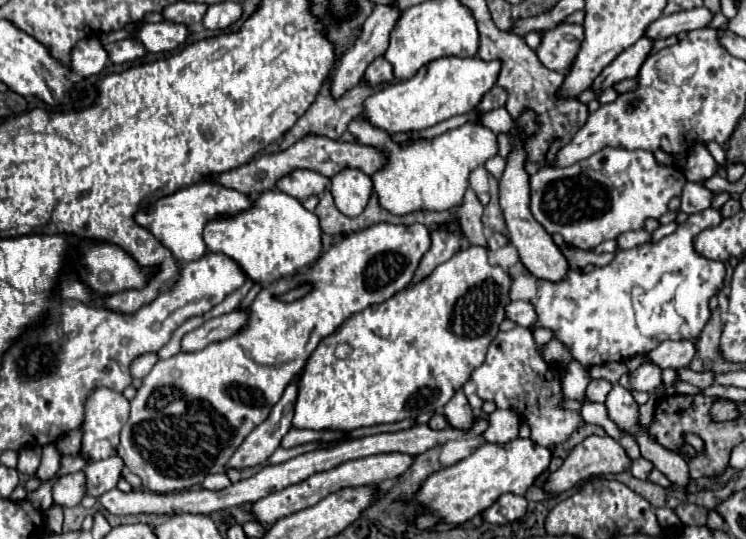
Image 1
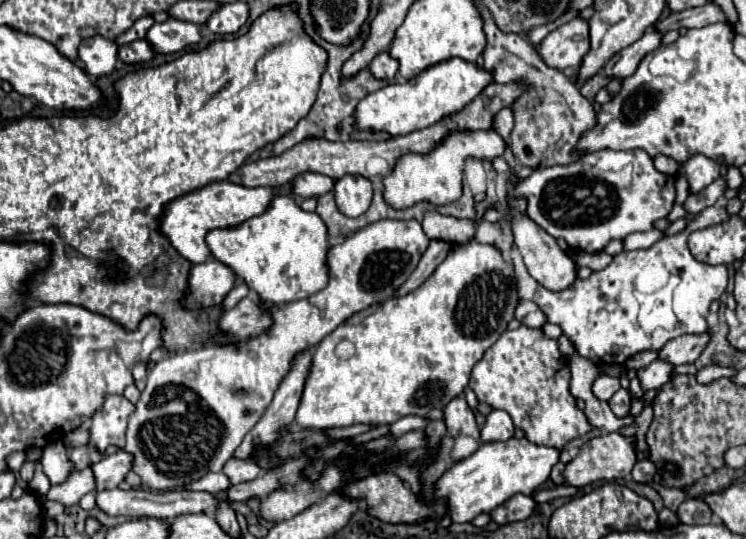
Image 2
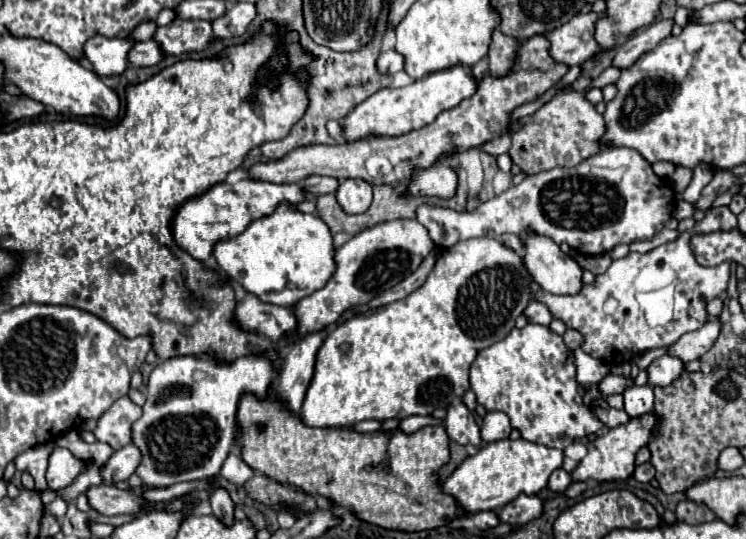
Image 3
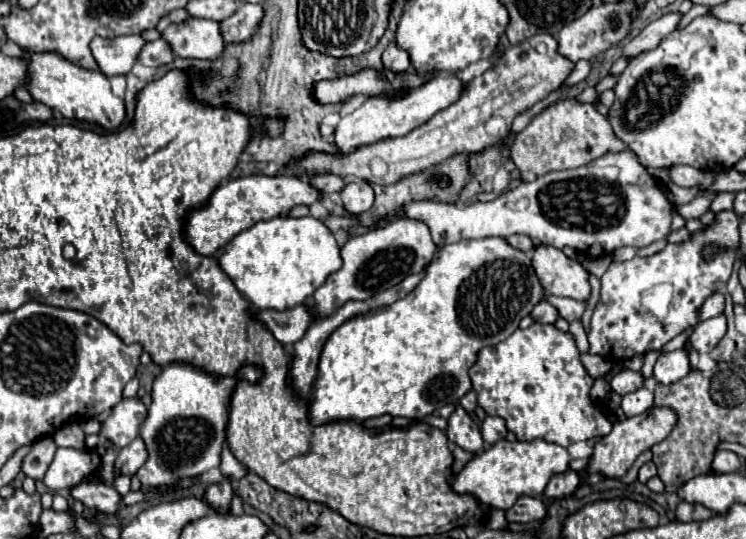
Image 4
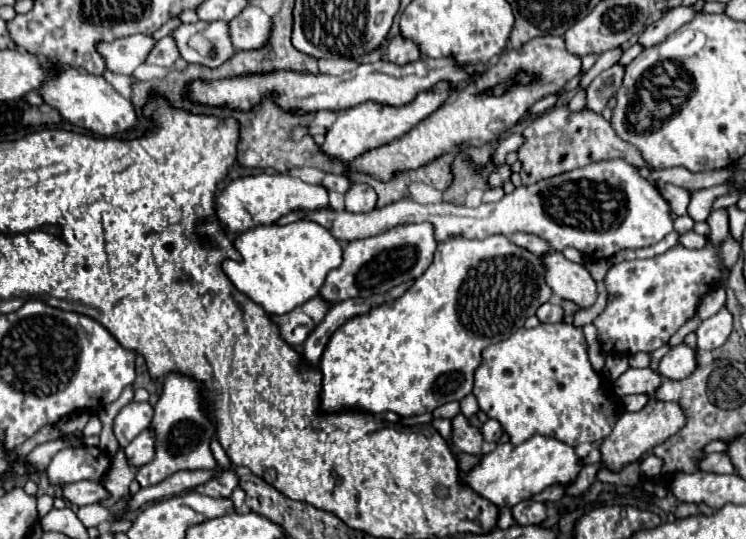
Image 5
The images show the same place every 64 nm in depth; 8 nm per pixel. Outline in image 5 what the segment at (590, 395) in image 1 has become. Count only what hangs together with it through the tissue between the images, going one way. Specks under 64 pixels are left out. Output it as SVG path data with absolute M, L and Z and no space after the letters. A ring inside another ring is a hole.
M630 368L614 382L614 390L618 396L646 394L646 396L654 398L656 392L660 390L662 382L664 382L664 378L652 368Z

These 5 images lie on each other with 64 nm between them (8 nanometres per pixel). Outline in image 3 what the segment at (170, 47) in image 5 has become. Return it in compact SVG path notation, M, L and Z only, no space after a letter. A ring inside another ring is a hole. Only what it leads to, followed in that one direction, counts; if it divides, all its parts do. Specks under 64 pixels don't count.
M148 40L148 42L136 42L136 46L132 48L130 62L136 66L156 66L158 62L162 62L162 58L164 52L160 44L156 40Z

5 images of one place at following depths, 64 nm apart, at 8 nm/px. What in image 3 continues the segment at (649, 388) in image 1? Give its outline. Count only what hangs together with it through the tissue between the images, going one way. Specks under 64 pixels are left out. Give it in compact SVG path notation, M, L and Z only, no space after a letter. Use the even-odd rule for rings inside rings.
M664 354L648 366L648 382L652 386L668 386L680 378L684 372L684 362L678 356Z

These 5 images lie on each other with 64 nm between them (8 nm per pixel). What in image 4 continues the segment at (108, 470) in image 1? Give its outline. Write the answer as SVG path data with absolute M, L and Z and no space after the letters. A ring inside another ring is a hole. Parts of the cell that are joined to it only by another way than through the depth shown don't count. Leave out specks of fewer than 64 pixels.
M138 436L134 442L130 442L126 448L122 448L118 452L118 458L114 462L114 472L122 472L122 474L130 474L132 476L146 460L148 460L146 444Z

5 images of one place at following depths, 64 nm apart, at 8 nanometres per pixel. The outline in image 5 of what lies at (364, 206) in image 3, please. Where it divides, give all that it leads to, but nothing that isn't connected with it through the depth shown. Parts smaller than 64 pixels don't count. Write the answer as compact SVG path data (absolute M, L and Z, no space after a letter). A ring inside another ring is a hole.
M352 184L352 190L346 192L346 210L348 212L370 212L376 208L378 196L368 184Z

